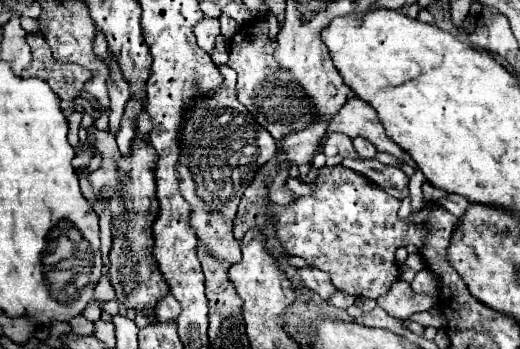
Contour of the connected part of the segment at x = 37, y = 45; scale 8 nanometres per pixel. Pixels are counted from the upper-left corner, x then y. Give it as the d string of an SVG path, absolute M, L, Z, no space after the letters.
M40 32L28 34L26 42L32 50L32 62L24 68L22 78L40 78L44 80L60 98L60 108L64 116L70 116L76 110L76 98L84 92L84 84L92 80L92 72L84 66L60 64L52 58L50 46L46 44Z

